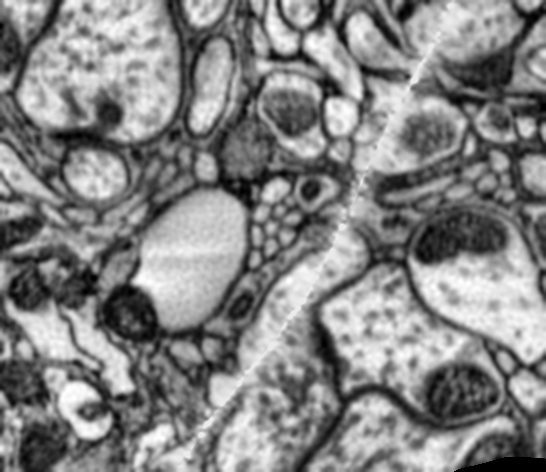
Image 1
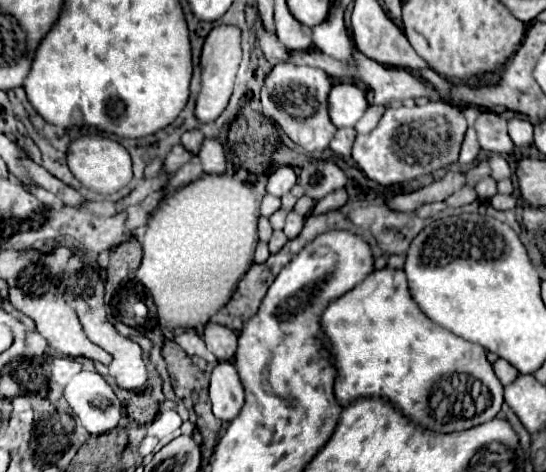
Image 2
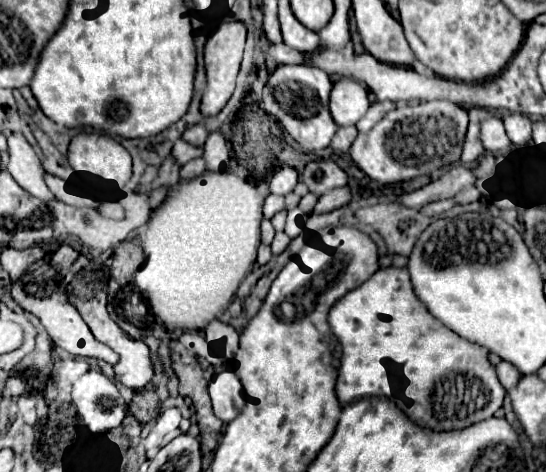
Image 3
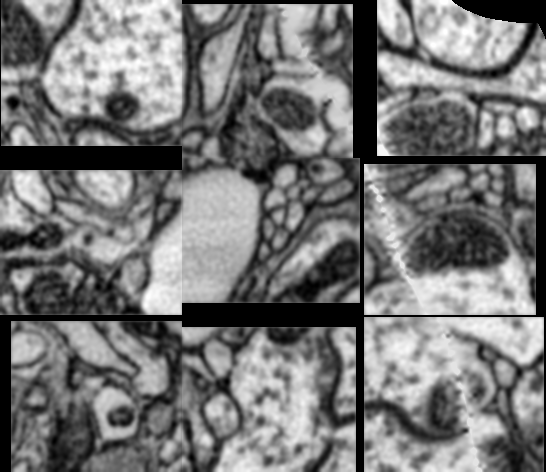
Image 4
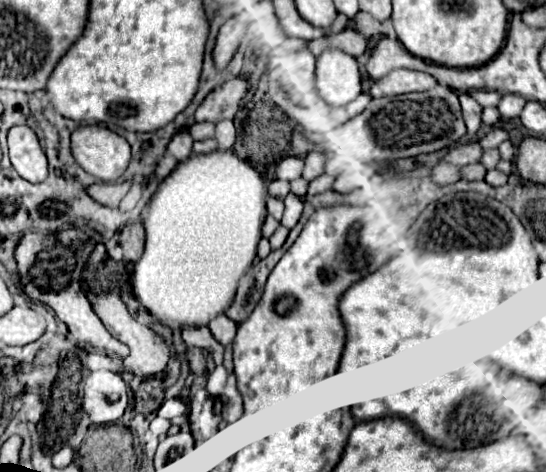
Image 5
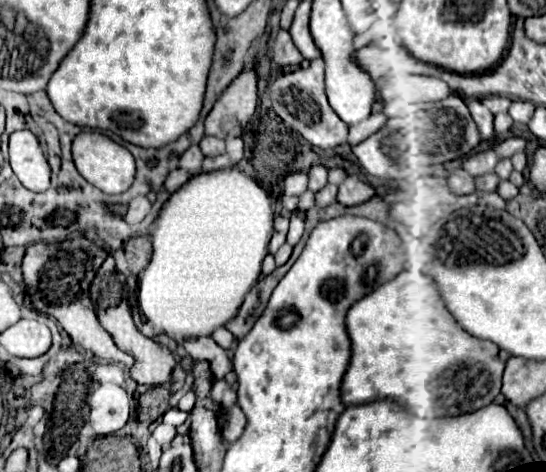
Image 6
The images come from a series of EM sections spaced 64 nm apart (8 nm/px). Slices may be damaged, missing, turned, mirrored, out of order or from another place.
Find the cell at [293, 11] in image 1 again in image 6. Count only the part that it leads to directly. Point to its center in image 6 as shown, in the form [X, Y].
[351, 93]

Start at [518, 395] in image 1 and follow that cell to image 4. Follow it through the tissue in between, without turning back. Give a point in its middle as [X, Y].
[533, 404]

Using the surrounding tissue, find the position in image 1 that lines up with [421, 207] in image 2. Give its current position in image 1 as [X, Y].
[425, 199]

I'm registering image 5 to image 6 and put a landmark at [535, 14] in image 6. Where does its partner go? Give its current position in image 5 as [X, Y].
[527, 9]

